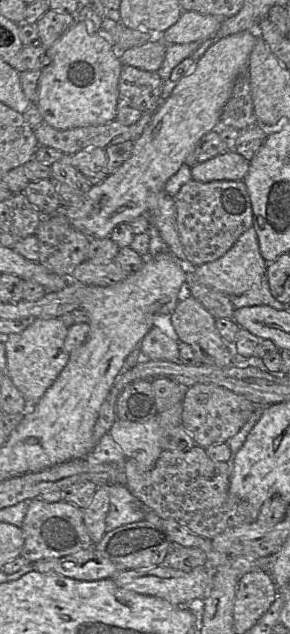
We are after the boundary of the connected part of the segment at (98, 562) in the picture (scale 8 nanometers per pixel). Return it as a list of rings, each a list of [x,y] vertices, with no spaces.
[[[94,548],[61,558],[41,559],[30,564],[37,572],[56,572],[62,576],[83,581],[112,578],[119,571],[114,563],[99,556]]]

